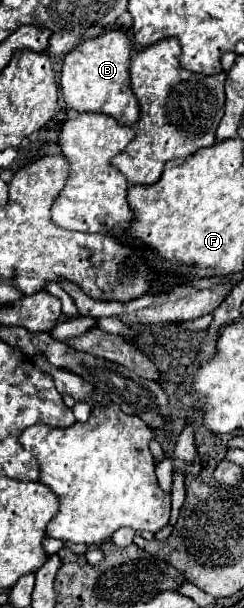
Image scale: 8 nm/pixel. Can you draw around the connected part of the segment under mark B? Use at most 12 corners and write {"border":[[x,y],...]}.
{"border":[[125,31],[63,59],[69,109],[139,121]]}

